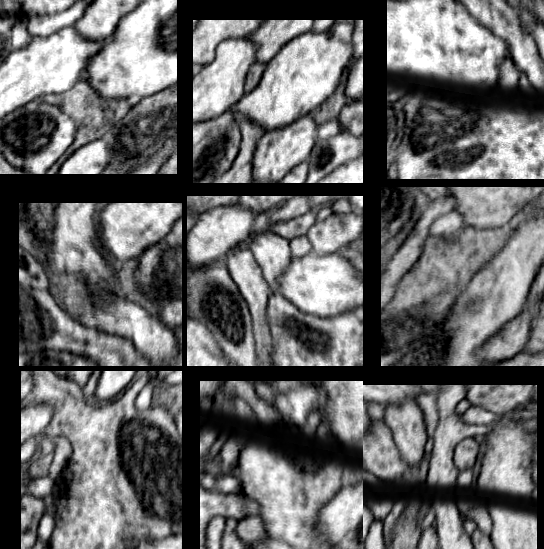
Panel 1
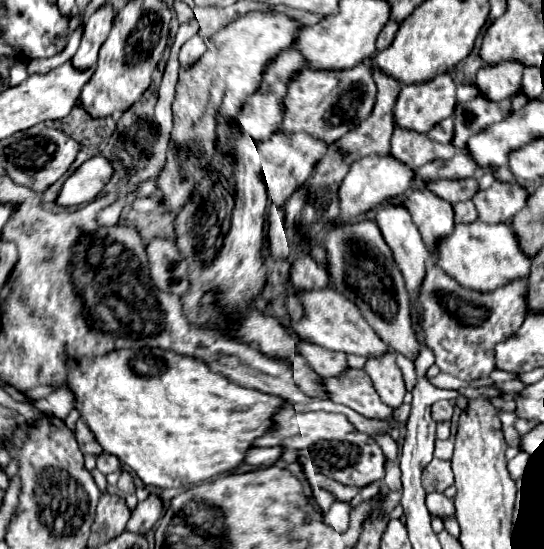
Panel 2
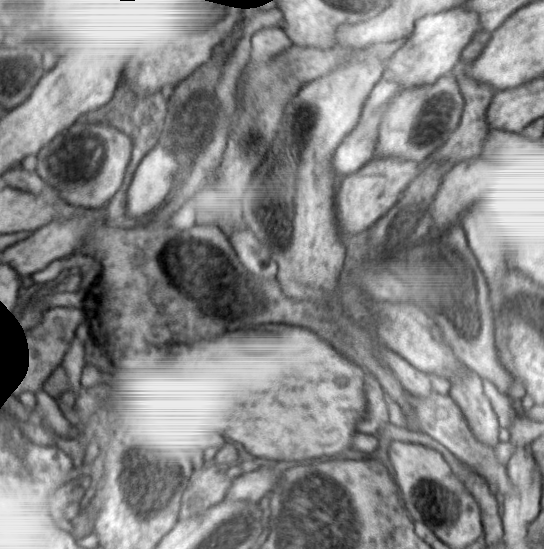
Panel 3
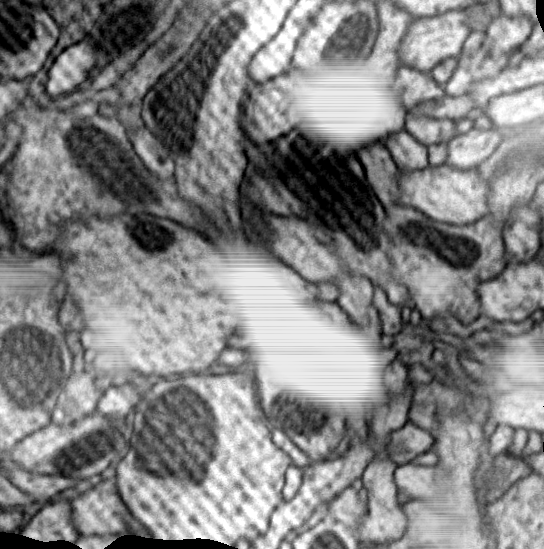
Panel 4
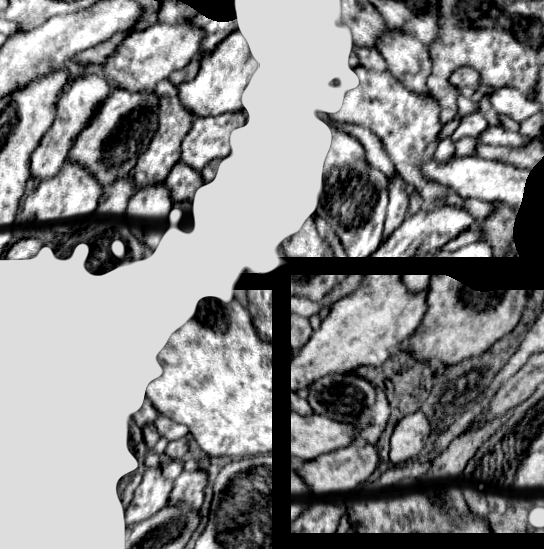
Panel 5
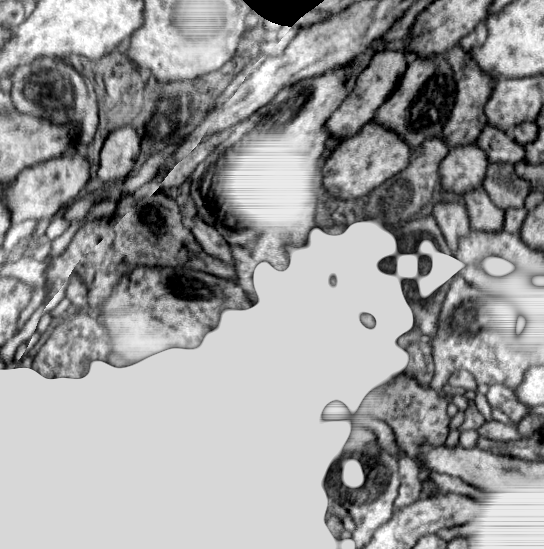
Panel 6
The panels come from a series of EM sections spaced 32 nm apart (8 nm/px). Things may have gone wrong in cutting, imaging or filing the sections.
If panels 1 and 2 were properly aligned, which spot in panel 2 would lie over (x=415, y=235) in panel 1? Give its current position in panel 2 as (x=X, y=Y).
(x=170, y=61)

